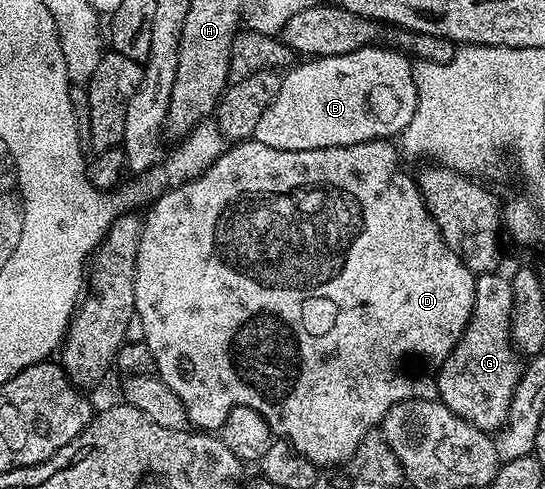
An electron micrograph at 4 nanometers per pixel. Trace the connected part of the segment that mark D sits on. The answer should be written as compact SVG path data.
M253 138L235 143L227 147L222 156L205 172L195 177L194 180L186 184L173 188L171 192L166 192L159 200L155 200L149 205L142 221L142 237L140 238L140 250L136 254L136 302L134 303L134 314L136 319L142 323L142 340L146 342L148 348L155 355L156 375L167 384L169 390L180 398L184 404L184 410L189 423L198 430L220 430L225 419L228 418L229 411L233 407L246 406L256 410L264 418L273 435L281 438L294 449L298 455L308 458L315 466L337 466L349 456L354 455L356 446L368 435L381 425L382 420L396 406L405 400L416 400L419 398L430 398L436 392L436 377L442 363L448 358L448 354L456 346L458 339L464 334L468 326L468 318L472 314L474 305L474 282L475 273L470 271L464 262L451 250L444 242L436 222L430 217L430 211L426 209L425 202L422 201L422 194L413 175L410 176L402 169L402 164L398 161L400 152L397 147L392 146L389 139L372 140L360 142L356 145L340 145L335 148L324 148L314 150L276 150L269 149L268 146L261 145Z

